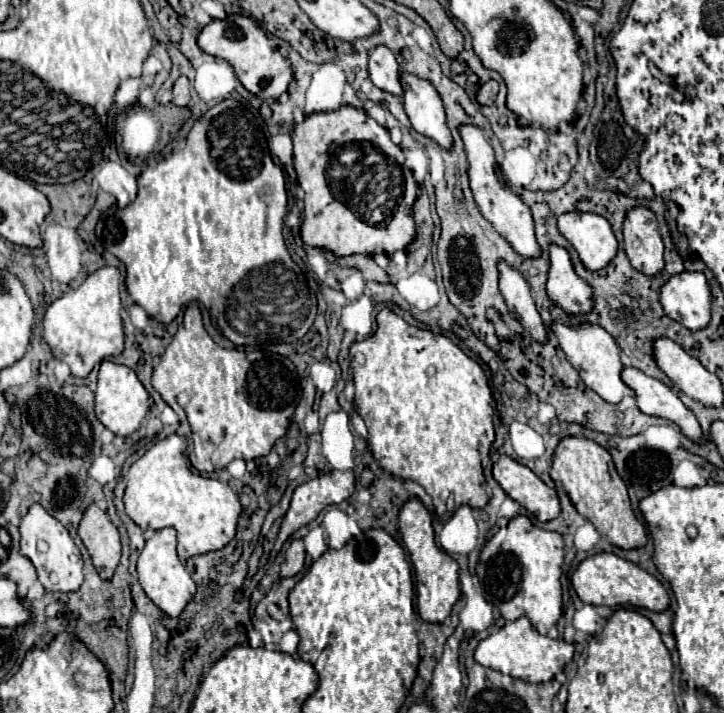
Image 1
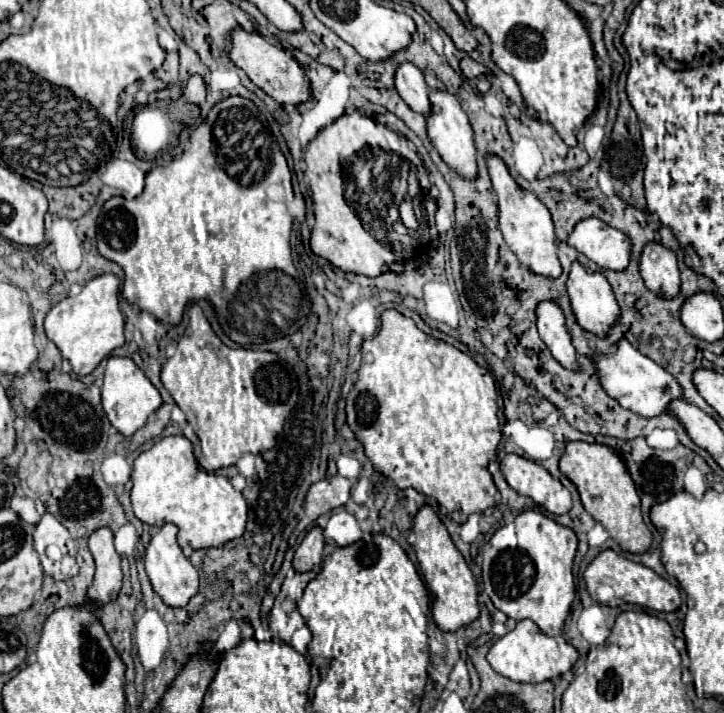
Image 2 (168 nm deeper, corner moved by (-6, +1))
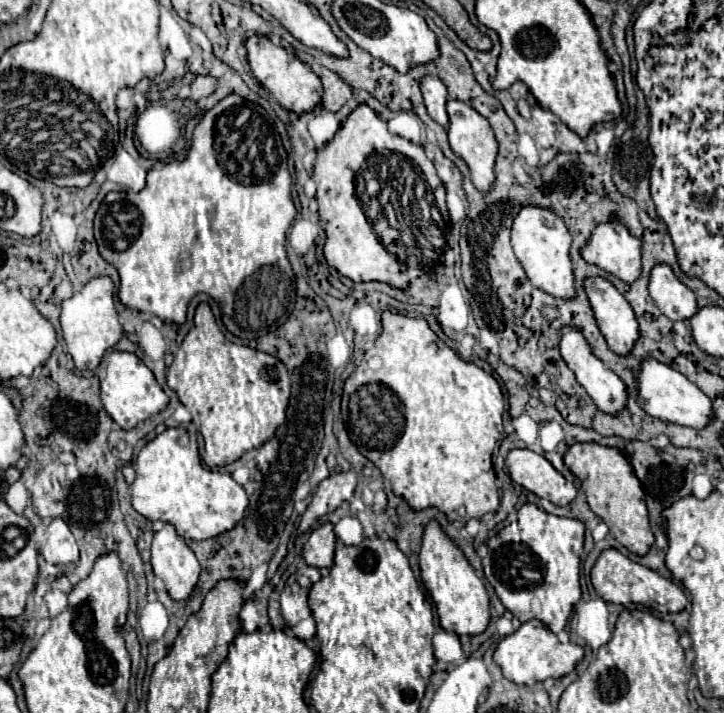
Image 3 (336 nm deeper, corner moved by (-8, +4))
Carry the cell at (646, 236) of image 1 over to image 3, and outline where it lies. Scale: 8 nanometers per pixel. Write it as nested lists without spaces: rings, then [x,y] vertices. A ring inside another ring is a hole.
[[[656,264],[650,272],[650,296],[670,320],[688,320],[696,312],[694,292],[684,286],[668,264]]]

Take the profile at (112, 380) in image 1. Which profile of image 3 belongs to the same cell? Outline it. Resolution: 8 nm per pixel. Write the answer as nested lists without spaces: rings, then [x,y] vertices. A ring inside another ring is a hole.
[[[114,350],[108,356],[106,378],[102,382],[102,404],[120,428],[132,430],[146,418],[162,412],[168,406],[168,396],[154,380],[154,374],[146,368],[146,364],[136,354]]]

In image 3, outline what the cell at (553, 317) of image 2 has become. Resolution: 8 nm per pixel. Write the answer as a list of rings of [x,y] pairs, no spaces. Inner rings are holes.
[[[562,326],[560,330],[560,354],[564,358],[564,362],[568,364],[568,368],[574,372],[576,380],[586,388],[586,392],[590,394],[590,398],[596,402],[596,406],[606,412],[606,414],[618,414],[624,404],[626,404],[626,386],[622,384],[622,380],[610,370],[606,368],[590,350],[588,342],[584,340],[582,332],[574,326]]]

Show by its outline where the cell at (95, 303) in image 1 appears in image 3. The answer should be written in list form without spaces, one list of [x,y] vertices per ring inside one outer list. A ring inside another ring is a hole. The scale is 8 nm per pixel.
[[[100,276],[90,280],[80,292],[62,302],[60,326],[68,352],[74,358],[78,370],[94,370],[104,352],[112,348],[122,338],[122,326],[118,322],[118,312],[114,308],[114,282],[110,276]]]

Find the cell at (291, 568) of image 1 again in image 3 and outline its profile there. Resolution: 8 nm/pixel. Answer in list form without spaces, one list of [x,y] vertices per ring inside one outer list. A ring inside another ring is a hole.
[[[324,522],[316,530],[312,530],[308,542],[302,548],[302,558],[308,566],[330,568],[334,560],[334,544],[336,536],[332,532],[332,524]]]

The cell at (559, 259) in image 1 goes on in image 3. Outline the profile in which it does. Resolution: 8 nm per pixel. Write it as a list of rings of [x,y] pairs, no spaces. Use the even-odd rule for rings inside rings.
[[[590,276],[584,280],[584,290],[590,300],[596,324],[604,334],[608,346],[626,354],[638,340],[638,322],[626,298],[600,276]]]

